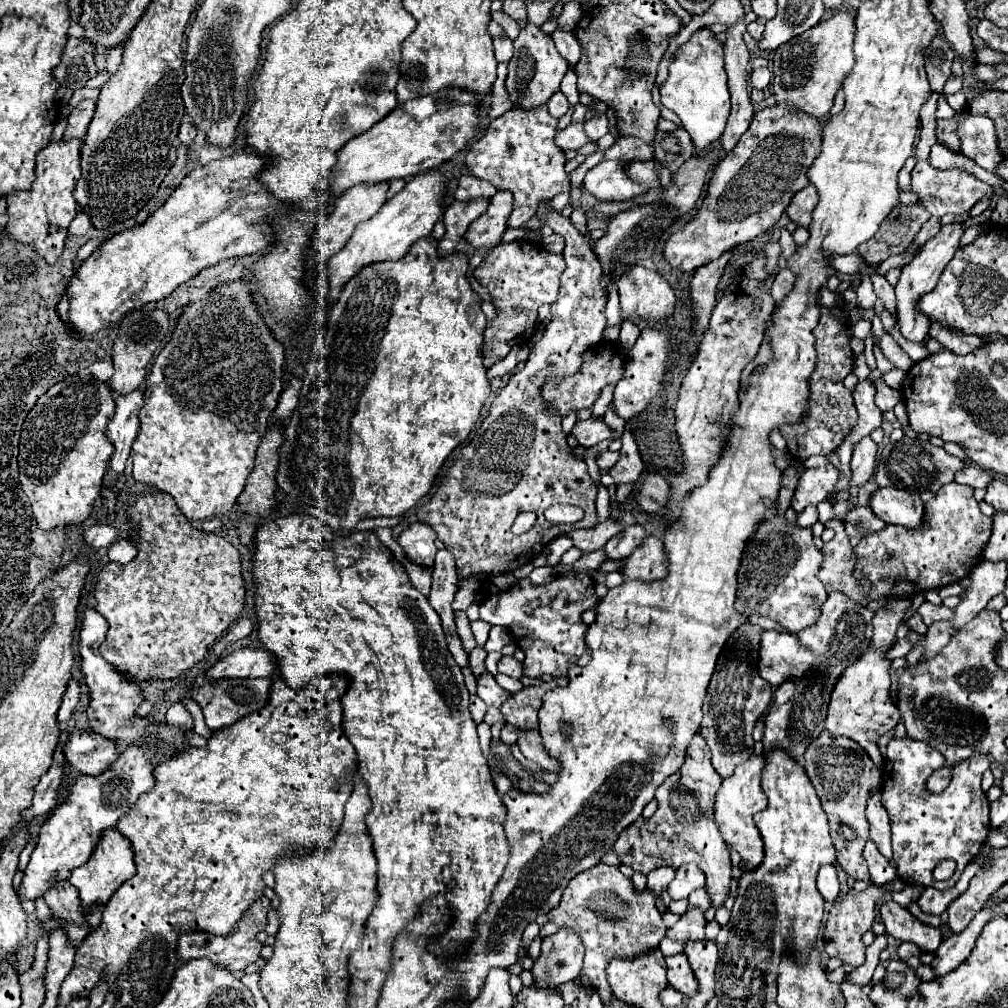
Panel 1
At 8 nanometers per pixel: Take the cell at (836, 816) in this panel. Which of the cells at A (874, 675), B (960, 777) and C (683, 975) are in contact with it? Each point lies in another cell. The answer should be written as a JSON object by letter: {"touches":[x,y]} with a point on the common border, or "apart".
{"A":{"touches":[858,747]},"B":{"touches":[882,778]},"C":"apart"}

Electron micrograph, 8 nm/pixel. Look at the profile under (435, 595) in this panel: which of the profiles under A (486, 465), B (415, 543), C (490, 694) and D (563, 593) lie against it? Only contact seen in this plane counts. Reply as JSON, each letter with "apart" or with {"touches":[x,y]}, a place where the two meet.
{"A":{"touches":[454,562]},"B":{"touches":[434,559]},"C":"apart","D":"apart"}

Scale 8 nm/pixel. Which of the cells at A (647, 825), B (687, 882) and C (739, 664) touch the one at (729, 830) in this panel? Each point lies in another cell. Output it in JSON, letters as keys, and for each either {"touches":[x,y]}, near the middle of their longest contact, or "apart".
{"A":{"touches":[715,816]},"B":"apart","C":{"touches":[739,765]}}

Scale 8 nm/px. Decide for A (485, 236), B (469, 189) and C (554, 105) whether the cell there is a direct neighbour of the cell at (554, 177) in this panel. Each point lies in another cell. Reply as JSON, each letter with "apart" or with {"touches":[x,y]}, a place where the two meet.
{"A":{"touches":[512,202]},"B":{"touches":[483,180]},"C":{"touches":[550,113]}}

